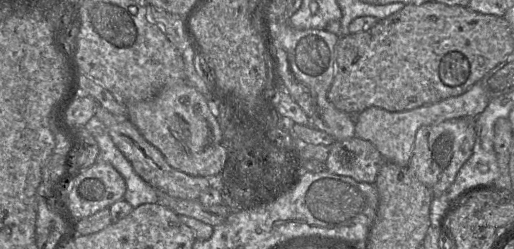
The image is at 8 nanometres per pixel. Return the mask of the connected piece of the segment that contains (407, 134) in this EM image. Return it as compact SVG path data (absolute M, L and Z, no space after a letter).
M477 82L460 96L450 97L408 111L389 112L379 107L370 107L355 116L355 137L371 142L385 161L408 167L416 133L421 127L436 125L454 118L476 118L485 110L489 101L490 98L480 82Z

